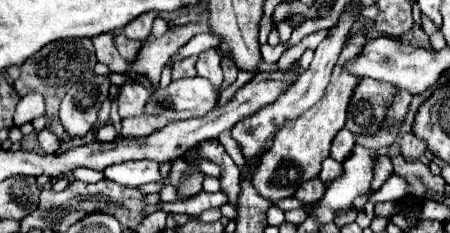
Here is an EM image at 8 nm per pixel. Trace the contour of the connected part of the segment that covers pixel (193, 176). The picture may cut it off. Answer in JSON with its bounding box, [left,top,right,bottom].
[176,148,204,200]

